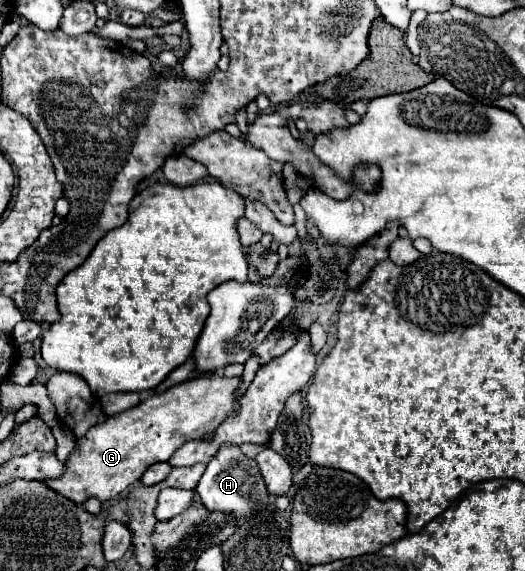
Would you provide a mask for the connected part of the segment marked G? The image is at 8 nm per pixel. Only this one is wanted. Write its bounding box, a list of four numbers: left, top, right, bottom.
[44,373,240,505]

